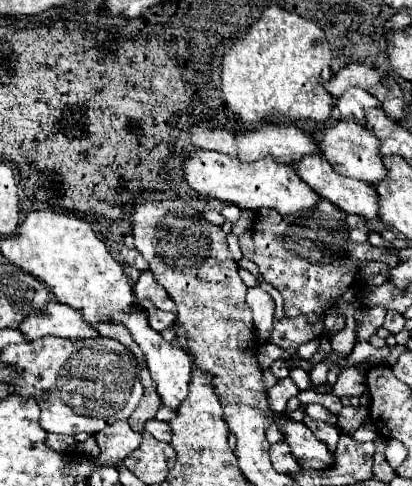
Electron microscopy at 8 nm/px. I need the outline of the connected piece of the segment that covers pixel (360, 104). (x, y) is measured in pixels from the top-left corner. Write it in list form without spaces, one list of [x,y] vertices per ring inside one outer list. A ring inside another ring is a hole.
[[[348,89],[348,93],[344,93],[344,97],[336,99],[336,109],[340,111],[342,119],[358,119],[358,121],[366,121],[366,111],[372,107],[380,107],[380,101],[370,95],[364,89]]]

